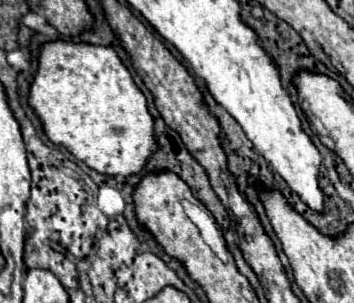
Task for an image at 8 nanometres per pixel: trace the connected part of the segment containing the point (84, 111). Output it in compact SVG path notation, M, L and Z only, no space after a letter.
M61 39L43 43L39 47L39 65L29 87L29 105L41 121L49 141L65 147L69 153L75 155L75 159L83 161L87 167L103 175L127 177L131 173L137 173L143 169L149 155L153 155L157 149L157 139L153 133L155 125L153 117L147 111L147 99L133 83L131 73L111 47L71 43Z

